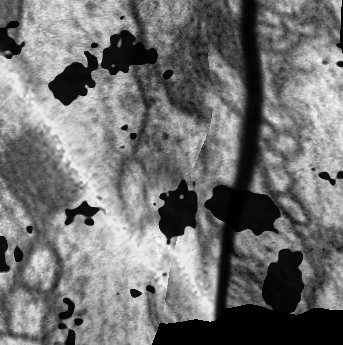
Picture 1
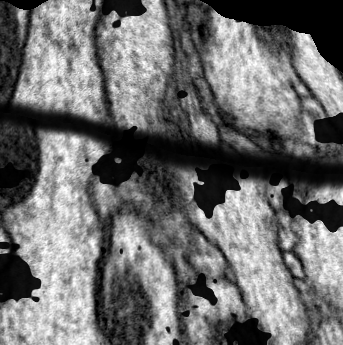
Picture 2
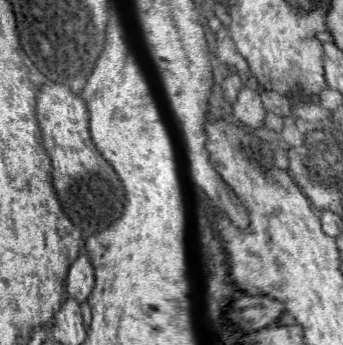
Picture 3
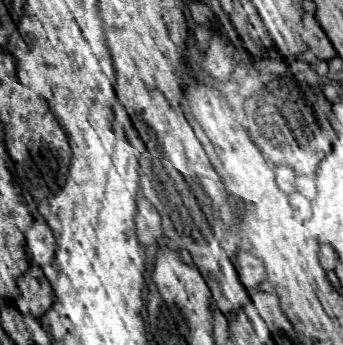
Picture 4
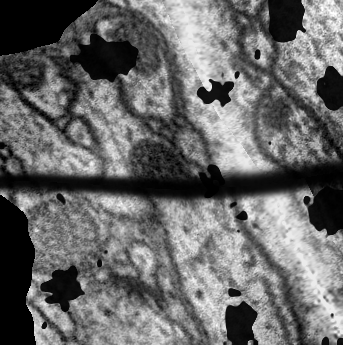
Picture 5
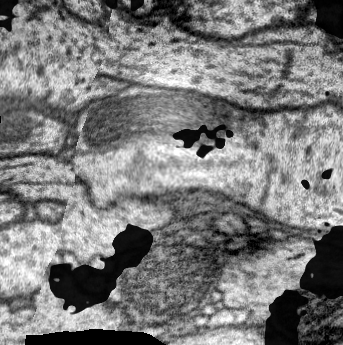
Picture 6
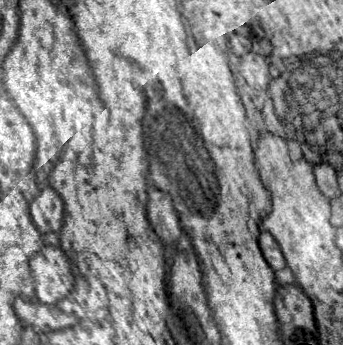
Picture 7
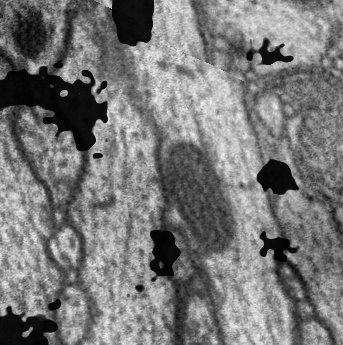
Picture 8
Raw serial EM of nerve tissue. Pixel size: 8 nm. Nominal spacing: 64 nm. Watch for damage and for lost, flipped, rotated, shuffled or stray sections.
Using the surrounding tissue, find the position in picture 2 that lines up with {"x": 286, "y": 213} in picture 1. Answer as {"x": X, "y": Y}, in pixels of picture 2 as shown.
{"x": 289, "y": 268}

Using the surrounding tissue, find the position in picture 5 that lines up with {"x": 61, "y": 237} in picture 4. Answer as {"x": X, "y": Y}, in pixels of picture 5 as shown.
{"x": 239, "y": 56}

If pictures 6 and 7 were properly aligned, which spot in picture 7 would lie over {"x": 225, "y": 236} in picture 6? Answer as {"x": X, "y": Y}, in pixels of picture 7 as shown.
{"x": 267, "y": 64}

